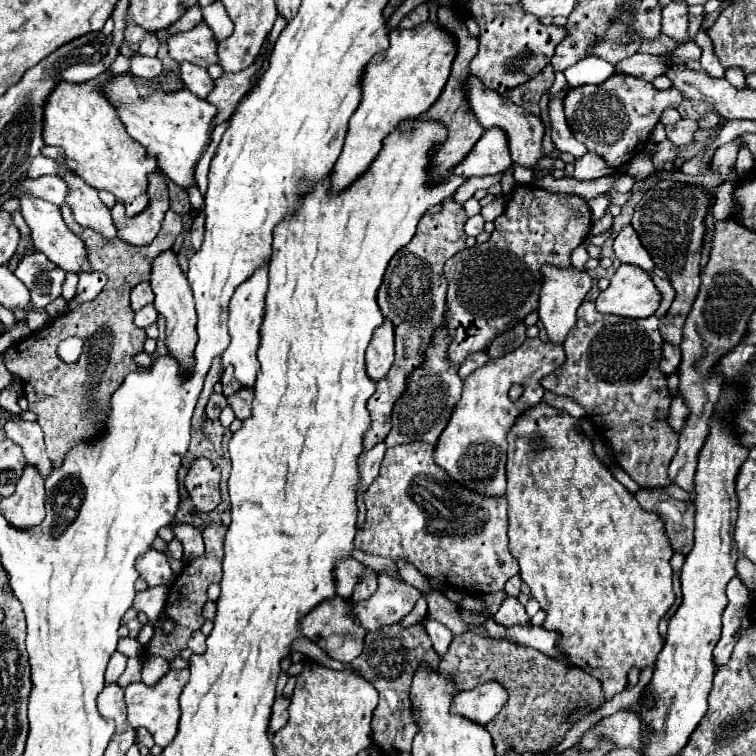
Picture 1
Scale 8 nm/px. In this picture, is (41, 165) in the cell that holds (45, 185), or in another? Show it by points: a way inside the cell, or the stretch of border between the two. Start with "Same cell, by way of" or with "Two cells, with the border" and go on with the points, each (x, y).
Two cells, with the border (27, 177), (36, 179), (43, 175), (57, 175)

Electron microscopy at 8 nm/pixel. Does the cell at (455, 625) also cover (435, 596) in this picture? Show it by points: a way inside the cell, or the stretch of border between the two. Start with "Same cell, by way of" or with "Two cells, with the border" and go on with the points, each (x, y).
Same cell, by way of (448, 609)

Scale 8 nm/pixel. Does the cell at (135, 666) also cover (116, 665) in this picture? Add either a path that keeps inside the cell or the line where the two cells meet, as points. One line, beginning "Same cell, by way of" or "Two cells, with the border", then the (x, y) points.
Two cells, with the border (117, 683), (119, 678), (125, 671), (128, 658)

